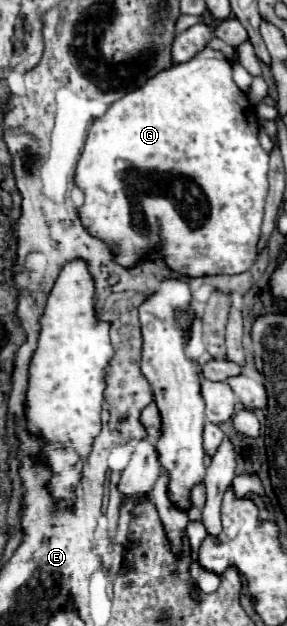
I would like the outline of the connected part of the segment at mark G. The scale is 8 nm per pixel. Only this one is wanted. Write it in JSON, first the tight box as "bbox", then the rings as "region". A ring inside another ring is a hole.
{"bbox":[76,48,268,276],"region":[[[204,48],[198,56],[194,56],[188,62],[174,64],[168,70],[158,72],[152,76],[144,86],[128,92],[122,100],[116,100],[102,118],[94,120],[88,140],[84,146],[84,152],[80,156],[78,168],[76,168],[76,186],[84,194],[84,204],[80,206],[80,218],[82,224],[88,228],[90,234],[104,240],[112,252],[116,254],[116,262],[122,266],[134,266],[140,256],[154,250],[154,246],[160,246],[154,256],[162,256],[166,264],[188,276],[208,276],[208,274],[240,274],[246,272],[258,252],[258,240],[260,240],[260,226],[262,226],[262,214],[264,214],[264,198],[268,192],[268,152],[258,142],[258,118],[254,116],[254,108],[250,108],[250,102],[246,94],[234,84],[232,80],[232,68],[238,64],[238,50],[234,50],[232,56],[226,56],[220,50]]]}

